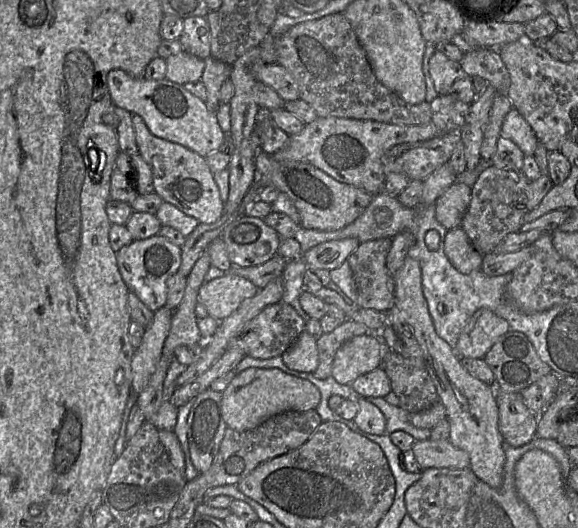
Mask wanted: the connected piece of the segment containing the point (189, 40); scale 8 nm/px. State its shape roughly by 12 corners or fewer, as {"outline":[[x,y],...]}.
{"outline":[[206,17],[183,19],[178,40],[184,52],[211,57]]}

